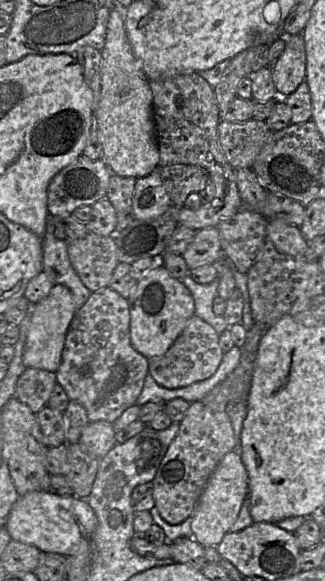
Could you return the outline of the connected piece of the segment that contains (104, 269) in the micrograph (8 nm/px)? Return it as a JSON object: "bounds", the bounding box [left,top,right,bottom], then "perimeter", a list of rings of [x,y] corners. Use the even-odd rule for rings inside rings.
{"bounds":[67,232,119,292],"perimeter":[[[87,232],[83,238],[68,241],[67,248],[74,270],[91,292],[109,287],[119,263],[113,236]]]}

